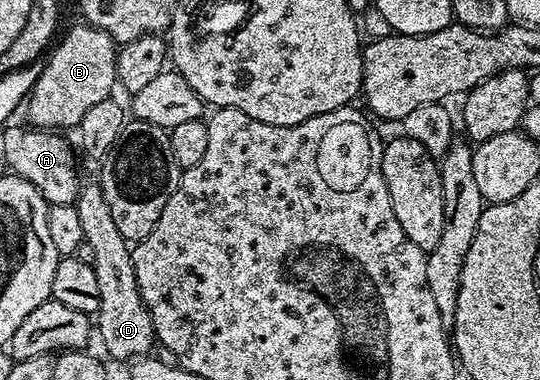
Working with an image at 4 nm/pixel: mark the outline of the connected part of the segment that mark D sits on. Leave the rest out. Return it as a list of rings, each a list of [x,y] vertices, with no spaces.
[[[82,184],[81,194],[77,196],[75,204],[85,232],[85,244],[89,246],[95,279],[99,279],[99,307],[95,314],[96,332],[97,329],[101,332],[101,341],[115,360],[128,362],[130,359],[144,357],[154,348],[155,338],[151,315],[143,303],[143,295],[135,279],[130,242],[125,241],[123,235],[119,235],[119,227],[115,227],[111,219],[111,211],[107,207],[107,199],[100,184]]]

